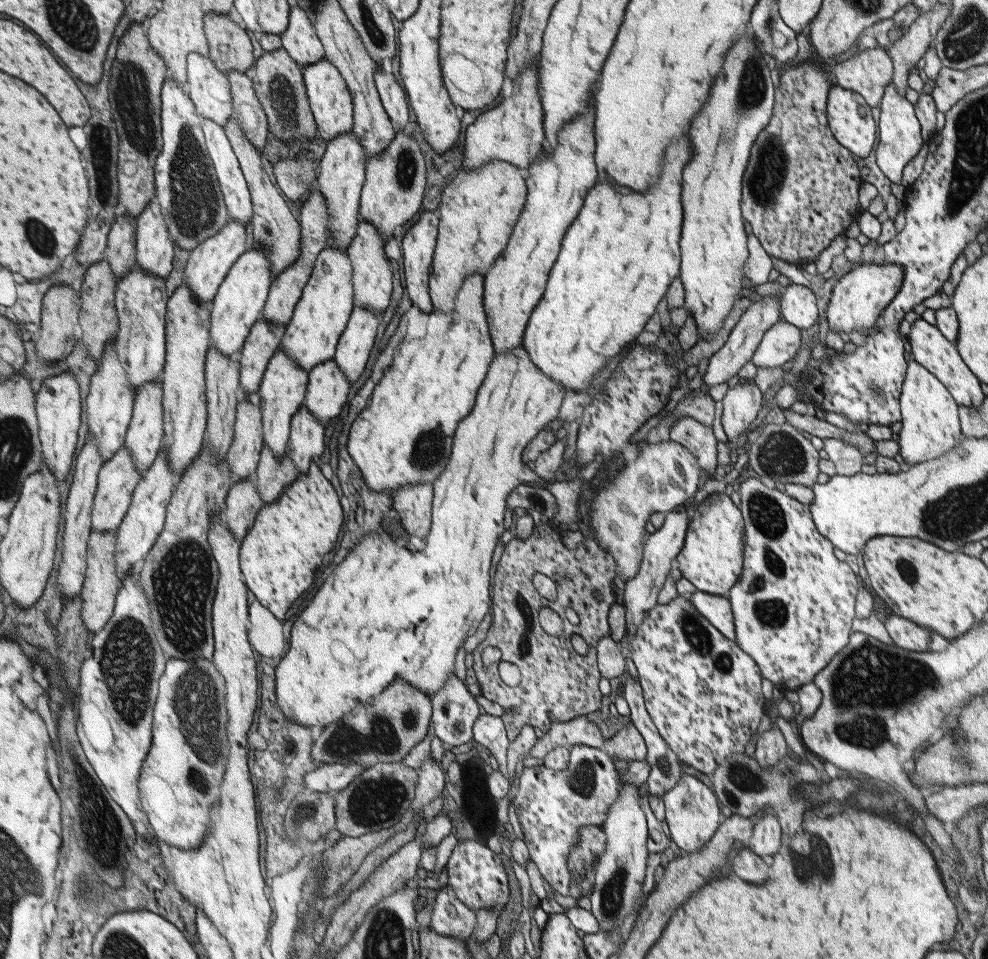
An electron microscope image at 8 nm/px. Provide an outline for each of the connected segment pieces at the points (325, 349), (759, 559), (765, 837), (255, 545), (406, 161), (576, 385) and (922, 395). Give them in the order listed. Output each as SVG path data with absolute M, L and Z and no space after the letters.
M329 248L319 257L303 300L300 301L292 322L288 324L287 336L284 337L282 346L282 350L309 371L334 360L339 352L339 342L347 332L358 307L357 290L354 286L355 272L355 262L346 251Z
M756 478L737 483L735 488L740 495L739 510L745 522L743 571L726 596L734 611L735 642L756 659L764 678L796 691L803 684L813 682L851 642L859 575L854 574L846 560L840 562L834 556L834 546L819 533L808 505L776 488L764 486Z
M763 813L754 825L749 848L758 856L773 856L780 850L783 831L774 813Z
M315 460L309 472L302 472L283 497L274 504L267 504L255 528L243 541L241 558L248 586L282 621L288 620L288 612L300 596L314 586L316 574L326 562L326 554L336 550L346 524L340 494L330 478L324 476L320 465L321 462Z
M398 130L391 145L382 152L368 158L368 181L362 192L361 218L372 223L381 235L393 236L394 228L412 220L424 198L426 190L426 160L416 138Z
M684 135L684 137L676 139L676 141L664 151L665 160L663 167L665 170L660 172L661 177L657 180L658 183L653 184L649 190L645 190L645 192L636 192L627 186L622 188L619 184L606 184L606 182L601 182L593 186L584 199L584 204L580 209L579 215L576 217L576 220L572 222L572 226L568 228L562 239L560 254L548 275L548 283L546 283L543 297L530 315L530 320L525 328L522 345L523 348L527 350L527 353L530 354L532 362L534 362L544 374L547 374L552 380L555 380L555 382L560 383L565 389L583 390L586 392L590 384L592 384L594 374L598 374L598 372L602 370L602 367L606 366L608 360L615 359L615 357L624 350L624 346L627 346L630 342L634 342L634 340L642 334L646 322L650 320L650 316L654 316L658 302L664 298L664 294L669 292L672 282L679 276L681 252L678 244L680 244L680 230L682 230L683 225L683 206L680 204L680 202L682 202L682 200L680 200L680 192L682 192L683 169L687 166L687 162L691 160L692 156L692 141L690 141L690 137L690 135Z
M914 359L908 362L907 378L903 382L901 394L901 410L902 429L895 439L899 444L900 456L909 465L940 458L955 446L959 446L962 432L958 420L958 404L954 396L936 375Z

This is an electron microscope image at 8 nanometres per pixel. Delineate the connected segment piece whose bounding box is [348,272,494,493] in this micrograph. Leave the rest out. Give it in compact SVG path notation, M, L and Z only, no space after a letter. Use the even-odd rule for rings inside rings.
M477 272L469 274L469 276L464 279L462 287L460 287L459 296L457 296L455 309L450 312L441 312L438 314L435 312L429 313L428 318L428 332L422 340L412 340L412 342L406 342L398 346L400 347L400 355L393 357L393 362L390 366L390 371L386 371L383 374L381 381L374 387L370 404L360 412L360 416L355 420L352 426L350 437L349 437L349 452L353 459L358 463L360 467L360 473L366 482L368 489L376 493L384 493L384 491L396 492L400 487L404 487L404 484L416 484L416 483L431 483L441 476L447 467L449 458L451 457L453 438L455 438L456 428L460 424L461 420L464 420L470 412L475 408L476 395L478 394L478 389L482 386L484 379L486 378L490 363L493 361L494 350L492 350L492 342L490 342L490 335L488 334L488 318L487 314L484 314L484 307L482 306L482 292L486 292L486 288L482 288L486 283L486 278Z

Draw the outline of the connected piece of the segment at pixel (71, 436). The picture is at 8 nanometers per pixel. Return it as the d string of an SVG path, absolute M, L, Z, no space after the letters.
M74 373L56 374L47 379L38 391L41 435L43 436L45 463L56 473L58 482L66 480L74 468L80 430L84 424L83 386Z

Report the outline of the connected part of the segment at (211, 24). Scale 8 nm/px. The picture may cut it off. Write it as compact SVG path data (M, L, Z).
M213 14L207 18L207 34L216 66L230 74L234 70L248 72L257 64L256 47L247 28L226 14Z

